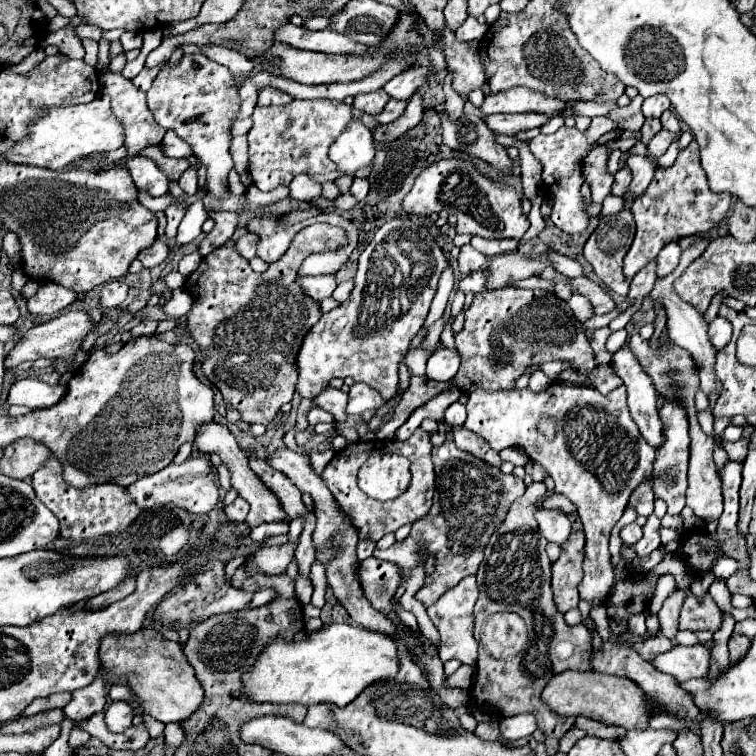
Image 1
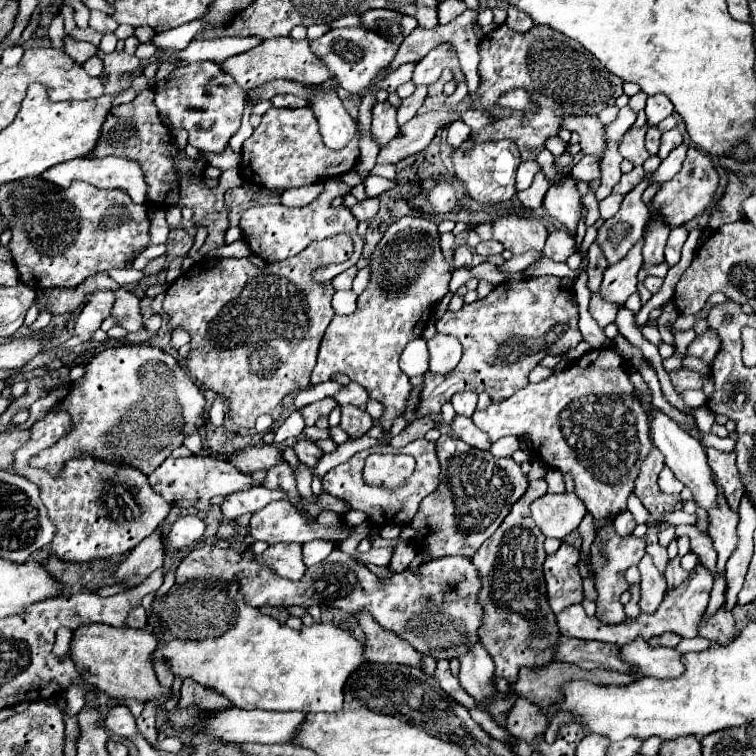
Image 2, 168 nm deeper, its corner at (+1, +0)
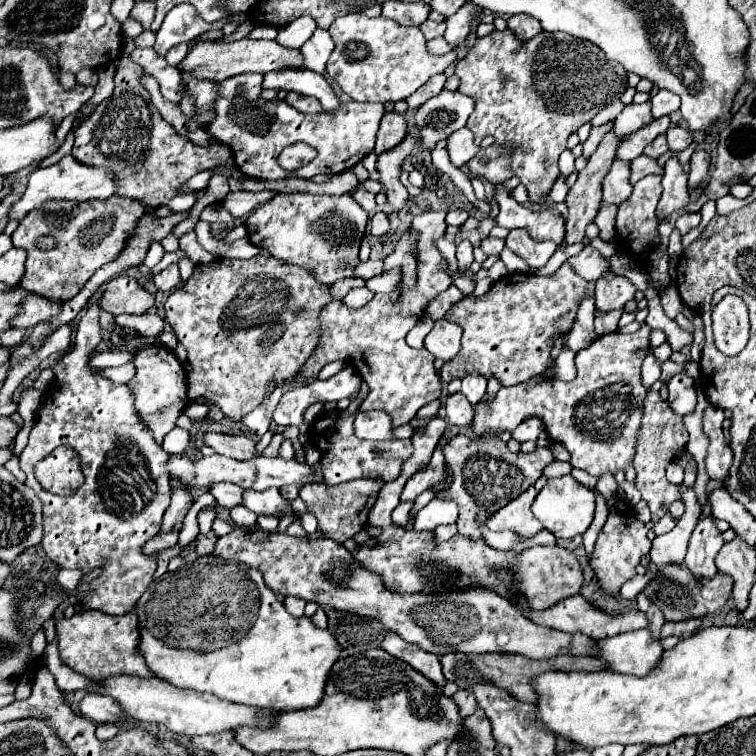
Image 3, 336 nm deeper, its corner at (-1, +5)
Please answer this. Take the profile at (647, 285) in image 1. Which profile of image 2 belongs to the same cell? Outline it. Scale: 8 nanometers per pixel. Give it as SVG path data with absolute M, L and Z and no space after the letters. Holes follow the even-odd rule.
M655 215L649 221L649 229L647 229L645 245L643 245L643 259L645 259L643 265L645 267L663 261L663 249L665 249L665 241L667 241L669 231L671 231L671 227L659 215Z

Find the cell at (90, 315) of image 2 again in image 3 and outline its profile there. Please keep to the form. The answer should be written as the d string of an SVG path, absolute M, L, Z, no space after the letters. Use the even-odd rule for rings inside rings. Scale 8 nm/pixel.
M97 296L97 300L87 306L85 316L77 324L73 352L65 354L55 364L55 368L53 368L55 382L53 382L51 390L45 392L45 402L41 404L35 426L29 434L29 442L19 456L19 462L21 462L21 470L27 474L25 484L29 488L33 488L43 502L45 538L41 544L43 544L47 556L53 562L57 562L61 568L79 568L83 572L99 568L101 562L107 560L107 564L103 564L103 574L79 590L79 592L87 594L87 598L81 604L87 606L89 610L101 610L105 614L125 614L135 606L135 602L141 598L143 590L147 590L151 576L157 568L155 560L141 554L141 546L159 532L161 518L169 506L171 486L169 486L169 474L165 470L165 460L169 454L159 444L155 444L153 434L141 424L141 420L133 408L133 396L131 396L129 388L115 386L111 380L107 380L103 376L95 376L87 368L89 354L101 342L101 326L99 326L101 300L103 300L103 296ZM61 444L71 446L79 454L81 470L85 476L83 486L79 486L69 496L57 496L57 494L45 492L43 486L39 486L39 482L33 476L35 462Z

